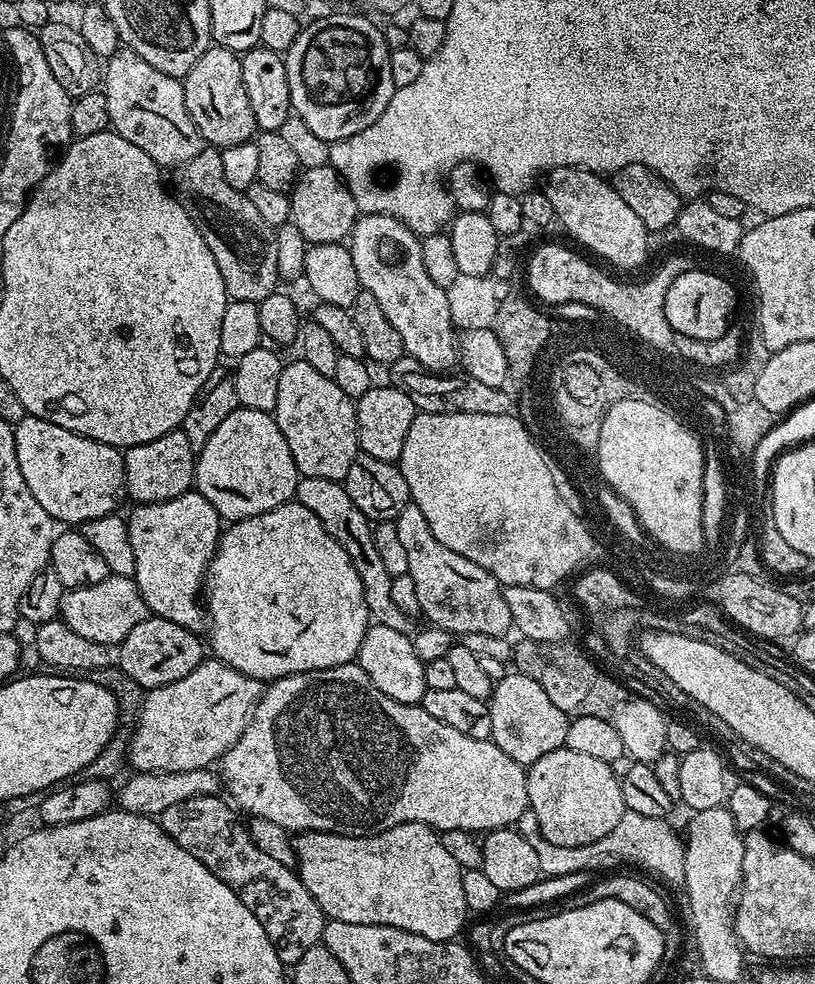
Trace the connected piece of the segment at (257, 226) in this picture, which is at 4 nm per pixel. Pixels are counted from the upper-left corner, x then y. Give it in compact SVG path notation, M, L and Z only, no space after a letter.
M205 146L190 162L171 173L170 188L180 205L190 214L198 234L206 238L218 270L222 270L224 289L233 301L259 302L278 288L278 246L276 234L259 216L254 202L245 193L234 190L222 174L221 149Z

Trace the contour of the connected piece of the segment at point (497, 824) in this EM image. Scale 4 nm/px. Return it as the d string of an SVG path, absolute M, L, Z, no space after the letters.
M356 662L313 672L290 674L283 676L281 680L271 681L261 691L260 701L256 703L252 718L238 742L234 742L234 746L220 757L218 775L226 792L228 788L227 795L234 801L237 809L245 808L249 817L257 816L275 822L290 834L333 832L339 836L373 836L399 824L424 824L440 834L452 831L487 834L496 828L513 827L520 817L529 811L528 773L525 765L514 762L510 754L502 754L502 750L491 740L469 738L459 730L454 730L454 726L438 722L438 718L426 714L426 710L419 704L403 704L394 702L394 698L386 698L386 694L382 694L382 690L378 690L378 686L374 686L374 682L366 678L366 670L362 670Z

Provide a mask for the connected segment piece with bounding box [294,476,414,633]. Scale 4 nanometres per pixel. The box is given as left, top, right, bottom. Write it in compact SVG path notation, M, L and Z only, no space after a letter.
M300 476L296 482L294 500L295 503L306 506L306 510L311 510L317 516L318 522L322 522L322 526L326 526L326 534L330 534L330 538L334 538L334 542L338 542L338 546L342 546L342 550L346 550L354 570L358 570L358 578L362 578L362 594L366 598L366 610L371 623L390 626L390 630L411 633L413 631L412 624L414 624L413 617L406 615L402 610L398 610L398 606L394 603L394 597L390 595L393 573L388 572L387 562L380 557L380 552L376 549L376 536L372 533L373 521L368 520L366 514L362 514L362 510L358 510L358 506L354 506L354 501L350 498L350 494L346 494L343 483L326 478Z

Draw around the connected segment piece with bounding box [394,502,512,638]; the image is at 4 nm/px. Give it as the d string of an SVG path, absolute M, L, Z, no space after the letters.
M409 502L404 507L402 514L396 516L394 527L396 540L408 563L406 573L414 578L420 616L428 619L425 621L431 627L441 628L460 638L466 634L504 636L512 628L502 585L489 572L482 570L482 566L470 562L470 558L462 558L462 554L454 554L454 550L446 550L446 546L430 534L426 517L416 504Z

